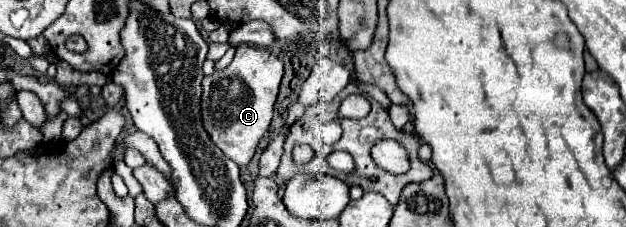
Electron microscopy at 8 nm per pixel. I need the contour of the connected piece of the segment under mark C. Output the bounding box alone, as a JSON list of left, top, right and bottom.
[202,44,284,166]

